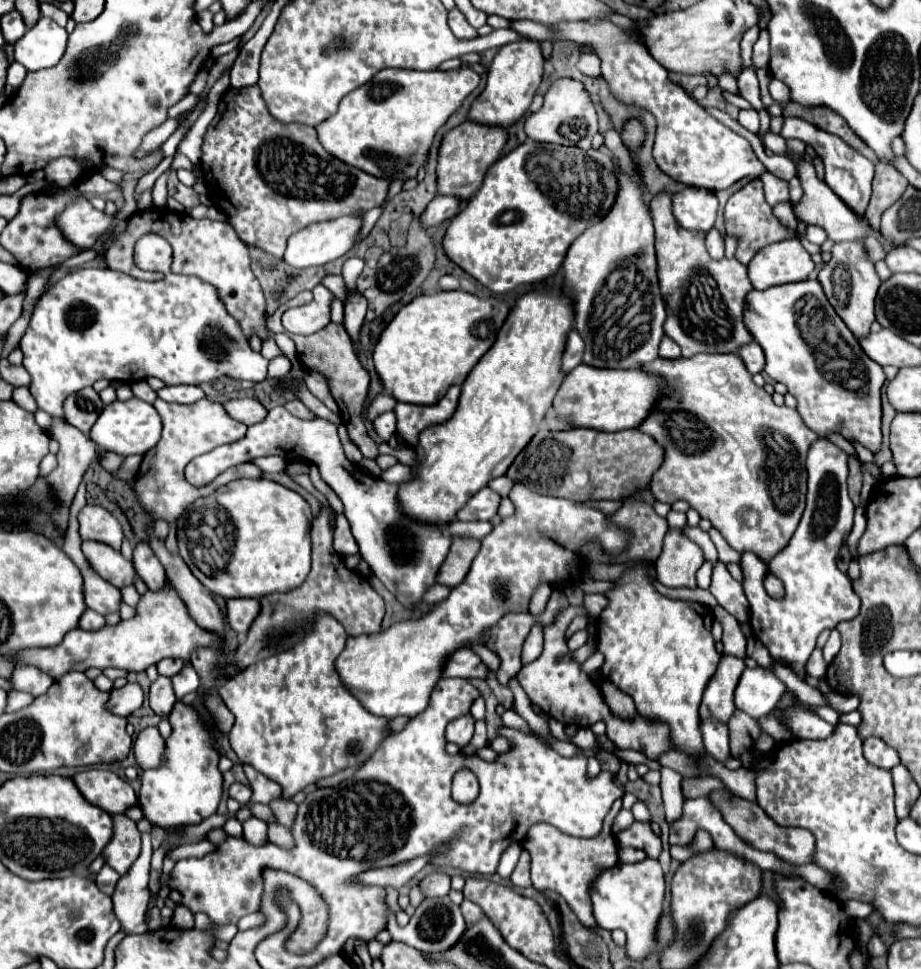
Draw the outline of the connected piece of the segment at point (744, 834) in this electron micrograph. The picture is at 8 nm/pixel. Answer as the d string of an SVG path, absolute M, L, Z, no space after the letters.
M712 791L710 799L714 801L714 805L722 811L724 821L728 821L728 825L736 831L736 835L746 841L748 845L760 849L760 851L770 851L774 855L778 855L782 861L800 867L800 865L808 865L814 861L814 835L808 829L800 829L800 827L780 827L778 823L770 821L770 817L766 817L766 813L750 801L744 801L740 797L734 797L728 791Z

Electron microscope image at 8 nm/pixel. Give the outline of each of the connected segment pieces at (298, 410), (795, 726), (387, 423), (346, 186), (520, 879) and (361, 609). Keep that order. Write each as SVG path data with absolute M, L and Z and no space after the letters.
M298 399L286 403L284 407L286 407L290 413L294 413L296 417L302 417L302 419L316 419L316 415L314 415L302 401L298 401Z
M786 691L782 703L778 705L784 707L784 715L782 715L782 723L786 727L792 729L792 733L800 739L826 739L834 733L834 725L826 723L824 719L820 719L818 715L812 715L810 711L806 709L798 709L798 707L792 707L796 703L794 695L790 691Z
M388 411L388 413L378 415L378 417L374 419L374 429L376 429L376 433L378 433L384 441L388 441L388 439L394 435L394 431L396 431L396 417L394 417L394 413Z
M258 85L242 89L230 87L222 95L218 113L204 135L200 163L210 199L228 217L228 223L236 229L238 237L248 245L272 253L274 257L284 255L290 235L312 223L338 219L350 213L366 213L374 207L382 207L390 187L390 181L366 175L364 171L358 171L356 167L350 167L340 159L328 155L318 143L314 127L298 123L282 125L280 121L274 121L274 117L270 117L270 111L266 109L266 103L262 101Z
M522 851L520 861L518 861L510 881L512 881L514 887L532 887L532 881L530 881L530 855L526 851Z
M320 505L320 513L312 519L310 539L312 539L312 571L308 573L306 581L286 593L272 593L266 597L260 597L262 601L262 613L254 619L254 625L250 625L246 639L238 645L238 649L232 655L232 661L226 667L226 675L232 677L238 673L238 669L248 667L256 661L262 661L270 655L282 653L290 647L294 647L296 641L300 641L312 627L312 619L318 613L330 613L350 637L356 637L360 633L376 633L381 631L382 619L385 615L385 603L382 597L370 587L368 579L364 579L358 571L348 569L342 557L334 551L334 519L336 513L332 507Z

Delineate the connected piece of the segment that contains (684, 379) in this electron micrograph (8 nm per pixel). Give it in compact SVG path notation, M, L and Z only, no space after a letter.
M698 353L688 359L678 357L678 361L658 357L640 369L658 373L670 391L638 427L664 449L664 461L650 483L654 497L668 505L678 499L686 501L702 519L708 519L738 553L754 551L762 561L776 557L788 545L802 517L806 501L804 461L810 443L818 435L806 427L796 409L774 405L772 397L754 385L752 375L736 353Z

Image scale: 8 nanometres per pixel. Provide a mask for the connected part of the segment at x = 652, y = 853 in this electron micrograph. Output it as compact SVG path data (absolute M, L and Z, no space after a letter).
M634 823L626 831L618 833L616 837L618 837L618 845L620 847L642 849L650 859L658 859L660 857L660 851L662 851L660 837L656 837L652 833L652 829L650 829L648 823Z

